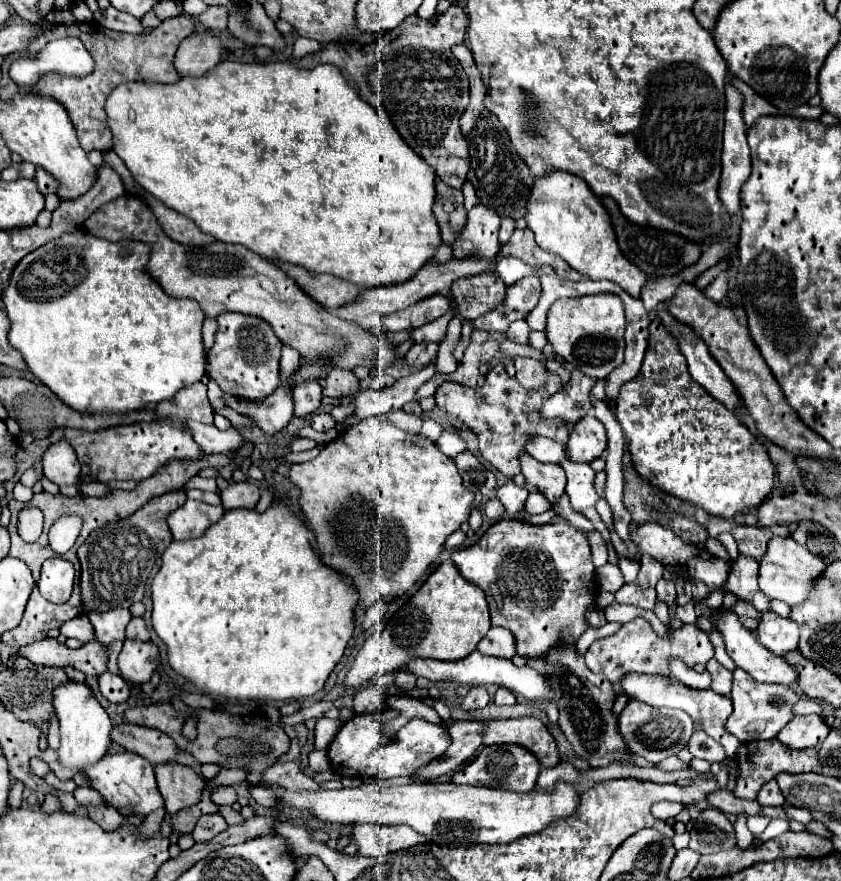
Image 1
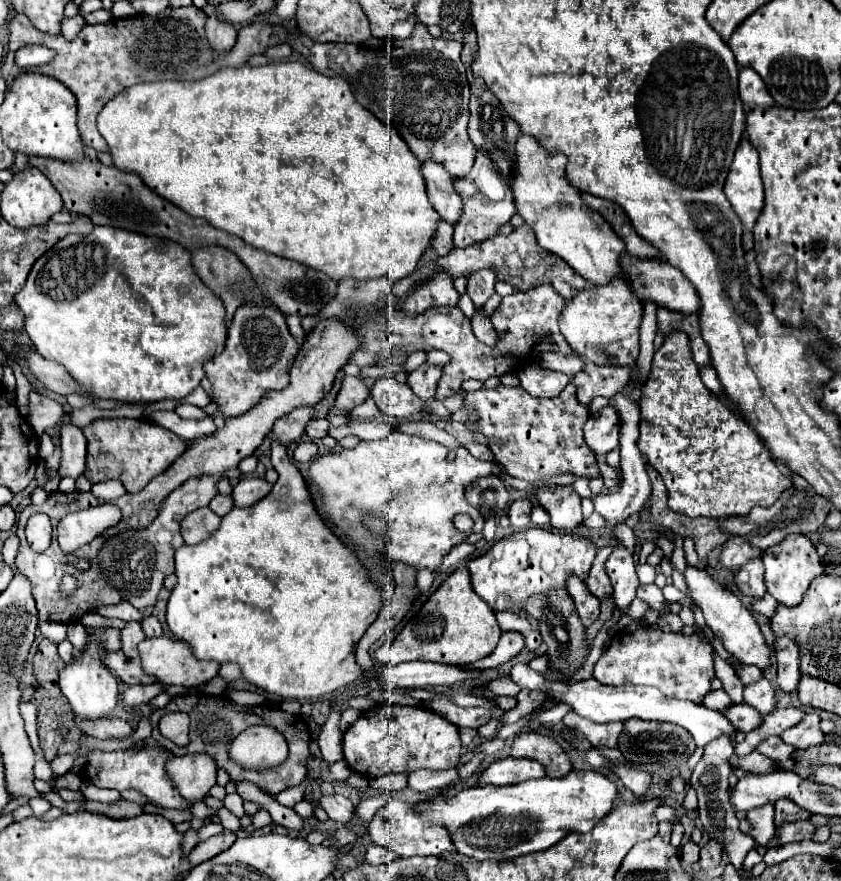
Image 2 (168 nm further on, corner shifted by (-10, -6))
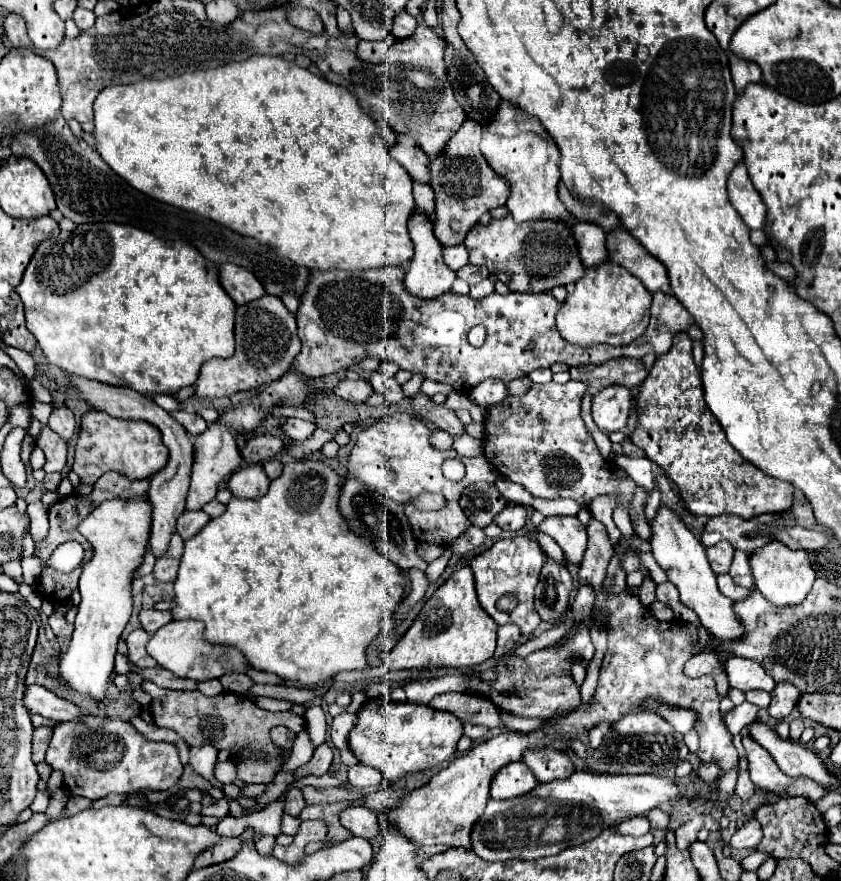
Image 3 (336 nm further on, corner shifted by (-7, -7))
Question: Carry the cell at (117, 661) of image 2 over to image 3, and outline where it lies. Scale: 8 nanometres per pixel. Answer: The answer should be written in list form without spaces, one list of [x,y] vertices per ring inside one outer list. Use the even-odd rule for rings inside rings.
[[[137,668],[137,674],[143,680],[151,680],[151,682],[155,682],[161,688],[169,688],[169,690],[197,690],[197,682],[195,680],[179,678],[179,676],[171,674],[165,668],[145,668],[145,670]]]

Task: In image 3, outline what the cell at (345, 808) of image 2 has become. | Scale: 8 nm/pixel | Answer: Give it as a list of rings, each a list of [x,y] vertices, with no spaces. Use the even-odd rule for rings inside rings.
[[[351,806],[345,812],[341,812],[341,824],[351,830],[355,836],[361,838],[375,838],[379,834],[379,820],[377,814],[363,806]]]

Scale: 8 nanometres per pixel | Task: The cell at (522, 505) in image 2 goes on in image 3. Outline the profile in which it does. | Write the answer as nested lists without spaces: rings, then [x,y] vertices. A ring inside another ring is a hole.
[[[507,504],[503,508],[503,512],[499,512],[495,516],[495,524],[501,530],[509,530],[509,532],[521,530],[525,526],[525,520],[527,520],[527,510],[519,504]]]

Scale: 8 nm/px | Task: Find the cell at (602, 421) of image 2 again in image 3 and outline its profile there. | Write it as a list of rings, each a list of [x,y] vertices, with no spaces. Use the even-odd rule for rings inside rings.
[[[611,384],[593,396],[593,420],[605,432],[617,432],[627,426],[633,408],[633,390],[629,386]]]

